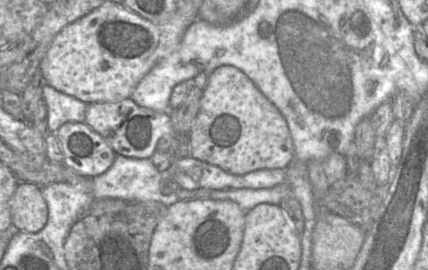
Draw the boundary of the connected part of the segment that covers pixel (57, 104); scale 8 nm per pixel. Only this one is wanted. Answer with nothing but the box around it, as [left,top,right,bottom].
[42,84,88,133]

